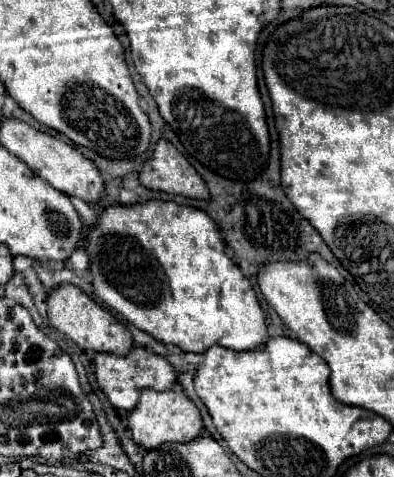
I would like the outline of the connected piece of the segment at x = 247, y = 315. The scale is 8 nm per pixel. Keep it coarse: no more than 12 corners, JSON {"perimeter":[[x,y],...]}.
{"perimeter":[[109,206],[93,290],[203,354],[265,348],[267,316],[199,208]]}

